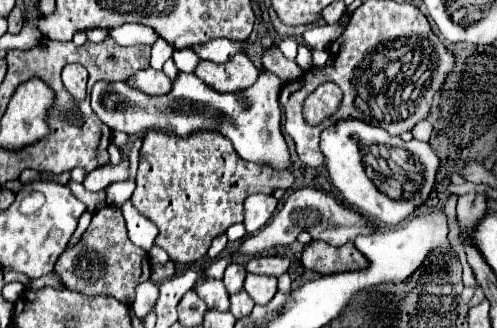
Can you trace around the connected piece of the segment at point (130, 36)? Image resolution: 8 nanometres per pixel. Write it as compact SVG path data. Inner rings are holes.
M123 24L117 28L109 30L109 36L119 44L119 46L137 46L137 44L145 44L145 46L153 46L157 42L157 34L153 32L153 28L141 26L141 24Z

